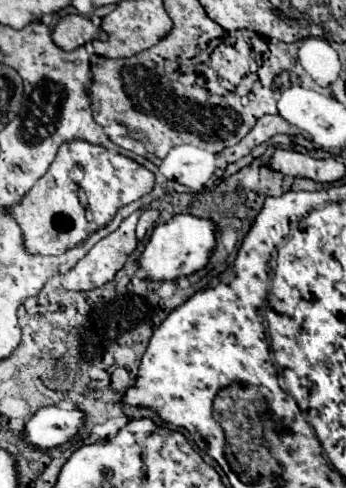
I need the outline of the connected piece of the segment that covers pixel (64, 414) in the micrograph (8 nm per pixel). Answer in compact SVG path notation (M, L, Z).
M60 406L40 408L24 428L24 442L28 446L48 450L68 442L82 428L84 414L80 410L64 410Z

